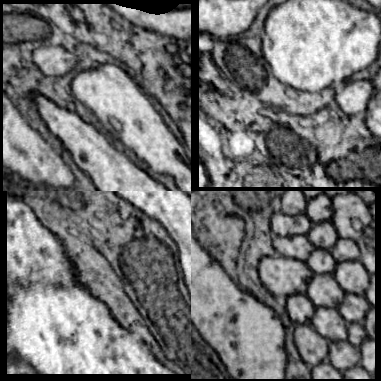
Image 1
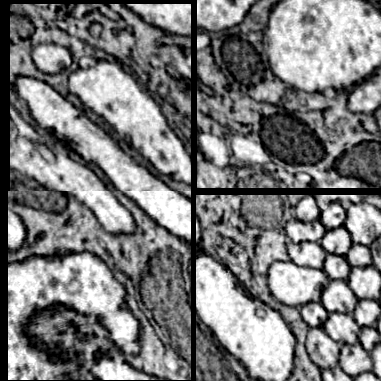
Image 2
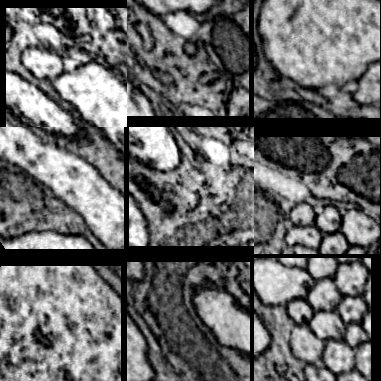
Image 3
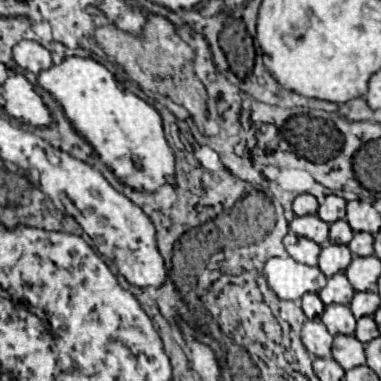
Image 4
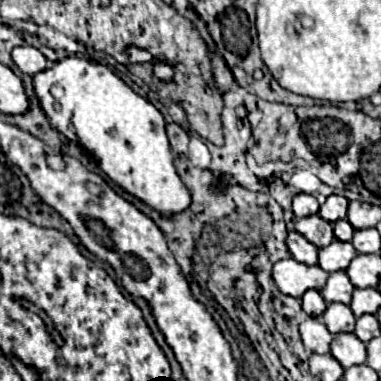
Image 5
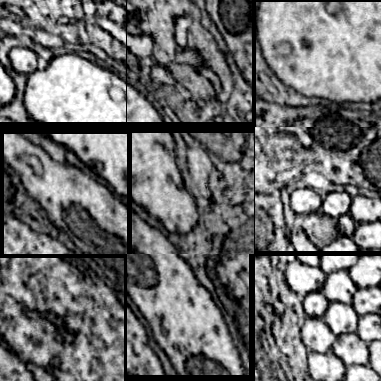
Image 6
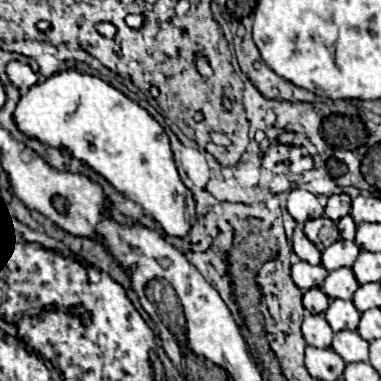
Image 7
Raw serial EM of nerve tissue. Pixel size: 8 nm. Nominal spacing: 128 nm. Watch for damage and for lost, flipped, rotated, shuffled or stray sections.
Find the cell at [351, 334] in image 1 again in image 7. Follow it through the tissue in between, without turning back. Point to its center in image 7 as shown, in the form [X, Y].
[374, 325]

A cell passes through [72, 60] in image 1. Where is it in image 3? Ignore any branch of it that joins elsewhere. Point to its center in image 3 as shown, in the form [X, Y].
[43, 64]

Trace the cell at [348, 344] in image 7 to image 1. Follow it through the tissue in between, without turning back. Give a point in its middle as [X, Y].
[343, 356]

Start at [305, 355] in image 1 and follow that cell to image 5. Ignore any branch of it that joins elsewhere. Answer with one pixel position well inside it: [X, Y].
[314, 335]

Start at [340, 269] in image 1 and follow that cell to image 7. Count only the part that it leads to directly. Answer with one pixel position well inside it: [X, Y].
[371, 266]

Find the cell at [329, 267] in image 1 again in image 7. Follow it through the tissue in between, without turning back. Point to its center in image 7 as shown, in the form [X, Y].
[343, 254]

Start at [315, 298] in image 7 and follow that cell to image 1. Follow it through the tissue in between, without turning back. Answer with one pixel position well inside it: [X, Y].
[301, 309]

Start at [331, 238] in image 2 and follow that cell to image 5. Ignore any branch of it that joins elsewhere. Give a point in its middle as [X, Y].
[344, 232]

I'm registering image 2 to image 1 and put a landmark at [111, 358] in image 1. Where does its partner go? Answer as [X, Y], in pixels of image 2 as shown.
[112, 365]

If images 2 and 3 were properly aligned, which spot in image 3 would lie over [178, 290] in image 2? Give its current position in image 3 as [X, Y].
[166, 299]

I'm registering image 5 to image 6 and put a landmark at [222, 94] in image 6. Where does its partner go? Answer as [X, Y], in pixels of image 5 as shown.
[224, 99]

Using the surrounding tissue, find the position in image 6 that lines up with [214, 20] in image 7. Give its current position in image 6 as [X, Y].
[212, 15]

